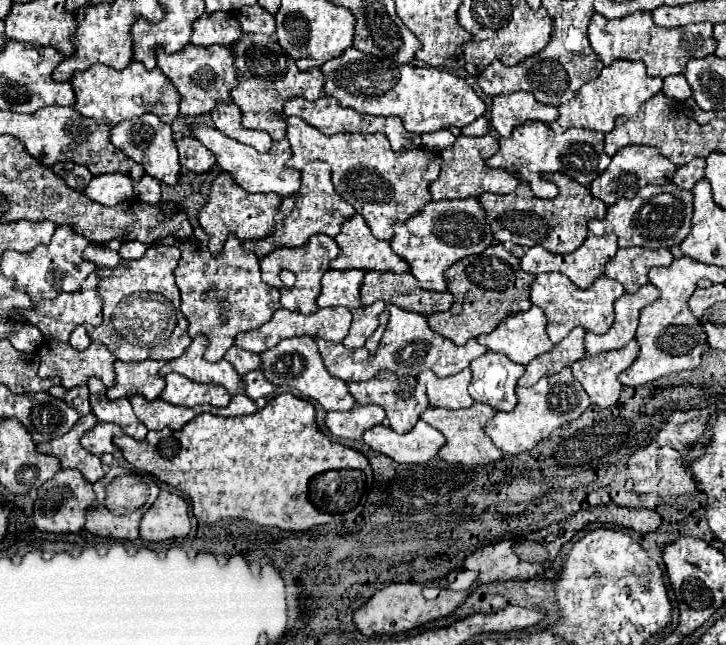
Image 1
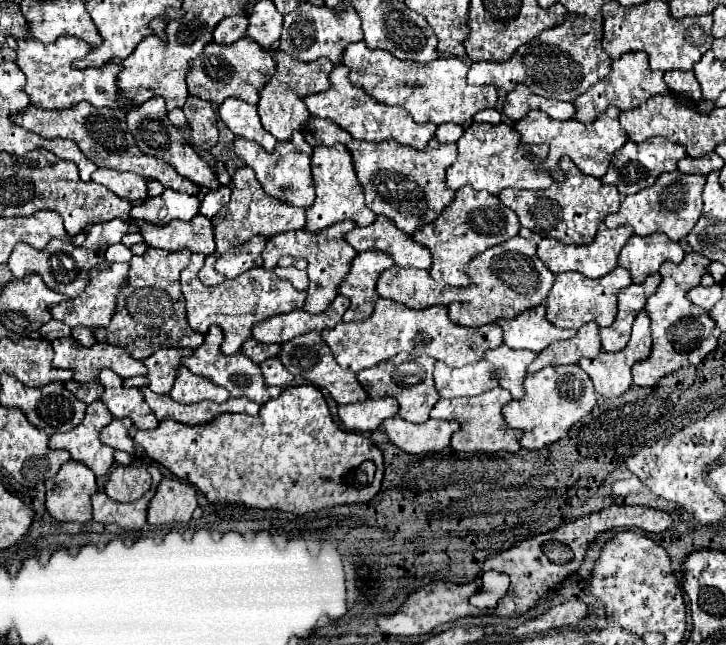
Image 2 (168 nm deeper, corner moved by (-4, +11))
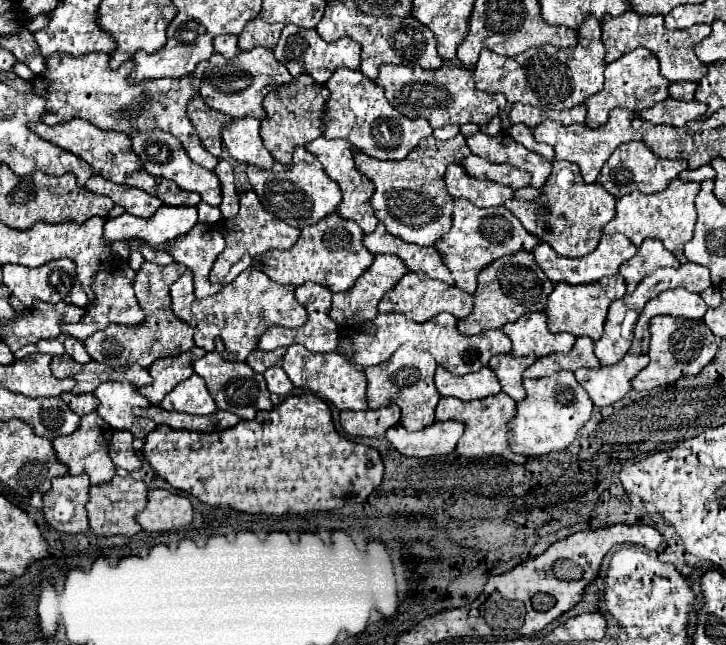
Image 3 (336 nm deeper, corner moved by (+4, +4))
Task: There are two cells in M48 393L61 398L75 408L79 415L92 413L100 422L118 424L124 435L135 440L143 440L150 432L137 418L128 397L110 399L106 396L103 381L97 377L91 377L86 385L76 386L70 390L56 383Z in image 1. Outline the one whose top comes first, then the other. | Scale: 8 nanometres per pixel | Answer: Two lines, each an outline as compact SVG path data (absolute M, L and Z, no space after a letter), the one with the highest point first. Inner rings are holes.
M91 377L86 382L90 393L90 406L92 414L98 421L118 424L123 429L124 435L135 440L147 437L148 428L139 421L133 411L128 397L110 399L106 396L106 387L101 379Z
M56 383L51 389L49 389L48 393L57 398L61 398L66 404L75 408L75 410L79 412L79 415L92 413L90 406L90 393L86 385L76 386L76 388L66 390L62 385Z

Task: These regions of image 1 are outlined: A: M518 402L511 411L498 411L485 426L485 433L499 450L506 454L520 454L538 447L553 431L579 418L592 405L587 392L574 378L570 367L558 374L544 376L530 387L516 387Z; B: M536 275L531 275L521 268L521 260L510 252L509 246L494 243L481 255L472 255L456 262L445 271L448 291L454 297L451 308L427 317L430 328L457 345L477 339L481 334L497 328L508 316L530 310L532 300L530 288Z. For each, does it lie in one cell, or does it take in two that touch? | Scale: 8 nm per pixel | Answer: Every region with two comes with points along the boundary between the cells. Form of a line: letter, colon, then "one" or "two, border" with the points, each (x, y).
A: one
B: one

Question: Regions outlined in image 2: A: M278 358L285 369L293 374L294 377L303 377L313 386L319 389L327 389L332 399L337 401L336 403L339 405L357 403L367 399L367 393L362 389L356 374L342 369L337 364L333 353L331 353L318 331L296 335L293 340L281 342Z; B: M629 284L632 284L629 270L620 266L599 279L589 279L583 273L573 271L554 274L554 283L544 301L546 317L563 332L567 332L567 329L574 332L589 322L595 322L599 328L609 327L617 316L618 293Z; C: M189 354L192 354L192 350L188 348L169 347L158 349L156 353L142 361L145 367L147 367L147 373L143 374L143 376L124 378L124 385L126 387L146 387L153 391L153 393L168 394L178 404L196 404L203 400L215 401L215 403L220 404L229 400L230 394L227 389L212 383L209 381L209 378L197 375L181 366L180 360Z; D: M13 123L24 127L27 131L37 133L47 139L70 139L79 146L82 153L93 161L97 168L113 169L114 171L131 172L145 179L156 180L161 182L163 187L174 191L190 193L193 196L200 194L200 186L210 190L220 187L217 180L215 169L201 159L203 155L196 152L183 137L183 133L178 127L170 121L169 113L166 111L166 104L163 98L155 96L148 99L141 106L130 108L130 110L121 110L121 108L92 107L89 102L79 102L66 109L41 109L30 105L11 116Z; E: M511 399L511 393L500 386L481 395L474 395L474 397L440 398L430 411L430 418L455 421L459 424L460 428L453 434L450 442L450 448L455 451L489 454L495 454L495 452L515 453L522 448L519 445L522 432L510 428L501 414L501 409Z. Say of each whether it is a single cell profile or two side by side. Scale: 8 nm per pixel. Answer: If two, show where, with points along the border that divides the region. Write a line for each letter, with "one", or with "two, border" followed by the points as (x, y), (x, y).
A: one
B: one
C: two, border (180, 365), (175, 370), (175, 379), (170, 391), (167, 393)
D: two, border (127, 111), (125, 122), (135, 143), (144, 152), (162, 159), (199, 186)
E: one

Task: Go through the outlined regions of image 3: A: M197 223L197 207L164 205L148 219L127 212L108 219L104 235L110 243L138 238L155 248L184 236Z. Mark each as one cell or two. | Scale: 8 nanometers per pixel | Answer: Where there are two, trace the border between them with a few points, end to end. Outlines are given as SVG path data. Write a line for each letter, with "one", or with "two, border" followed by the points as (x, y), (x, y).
A: one

